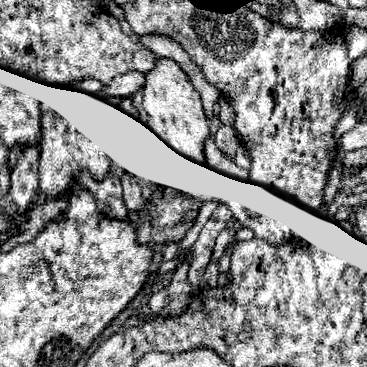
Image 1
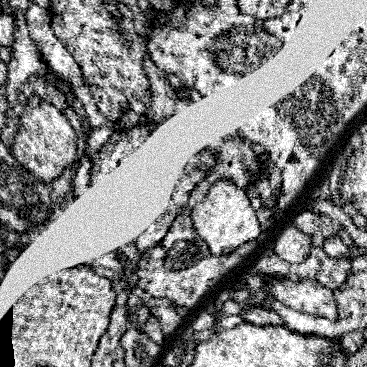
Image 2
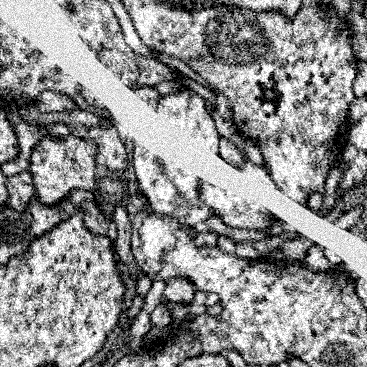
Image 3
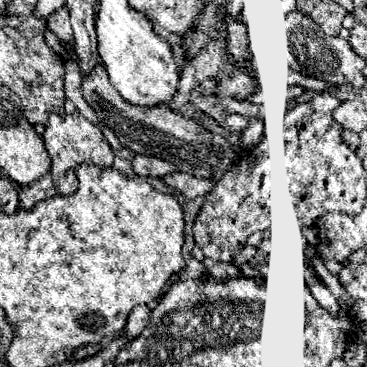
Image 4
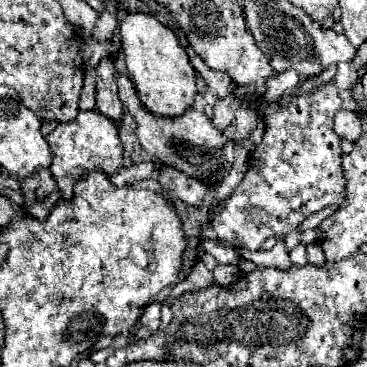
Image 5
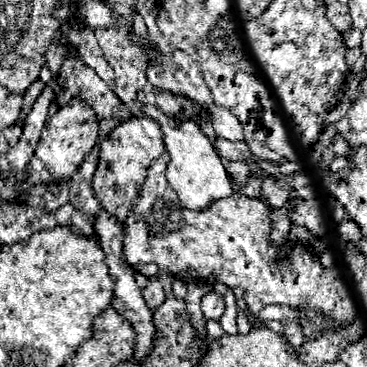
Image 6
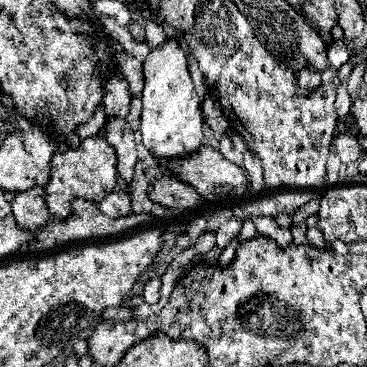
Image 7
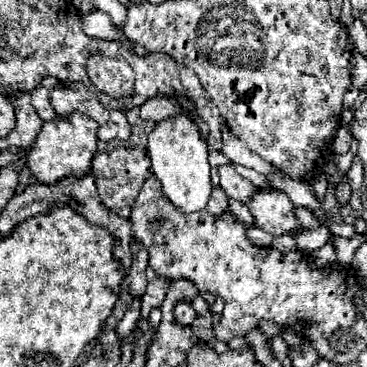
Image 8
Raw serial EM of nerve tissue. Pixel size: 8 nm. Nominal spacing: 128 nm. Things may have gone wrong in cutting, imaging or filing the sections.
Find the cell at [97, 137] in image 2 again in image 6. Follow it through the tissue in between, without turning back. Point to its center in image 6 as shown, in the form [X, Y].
[77, 190]

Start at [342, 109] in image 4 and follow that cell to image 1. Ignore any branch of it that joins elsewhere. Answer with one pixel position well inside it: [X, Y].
[364, 134]

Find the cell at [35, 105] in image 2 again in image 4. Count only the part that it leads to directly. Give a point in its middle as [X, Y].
[70, 141]

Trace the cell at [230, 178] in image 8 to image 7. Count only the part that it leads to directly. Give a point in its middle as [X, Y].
[227, 150]

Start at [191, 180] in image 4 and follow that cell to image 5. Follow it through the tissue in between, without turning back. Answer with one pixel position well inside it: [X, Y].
[190, 192]

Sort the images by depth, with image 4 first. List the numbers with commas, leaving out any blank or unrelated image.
4, 5, 7, 1, 3, 8, 6, 2

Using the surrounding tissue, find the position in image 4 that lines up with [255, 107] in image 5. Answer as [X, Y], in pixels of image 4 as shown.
[251, 110]

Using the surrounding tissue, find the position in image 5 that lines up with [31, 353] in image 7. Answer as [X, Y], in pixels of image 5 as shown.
[45, 365]

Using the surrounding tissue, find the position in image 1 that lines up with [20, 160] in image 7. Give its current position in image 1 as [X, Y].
[18, 119]

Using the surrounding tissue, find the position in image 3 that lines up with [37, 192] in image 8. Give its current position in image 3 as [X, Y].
[40, 212]

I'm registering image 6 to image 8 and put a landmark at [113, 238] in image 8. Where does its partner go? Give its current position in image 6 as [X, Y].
[117, 237]

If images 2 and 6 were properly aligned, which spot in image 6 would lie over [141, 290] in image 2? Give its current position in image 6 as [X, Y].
[130, 264]

